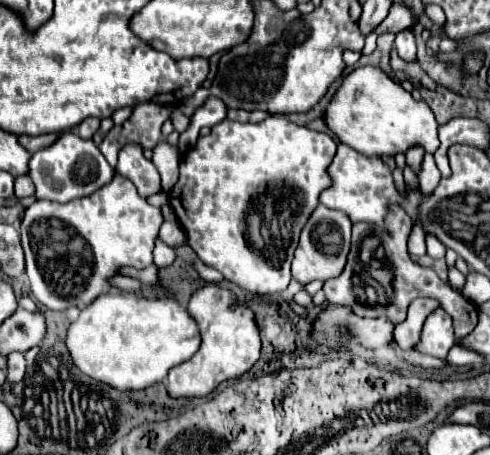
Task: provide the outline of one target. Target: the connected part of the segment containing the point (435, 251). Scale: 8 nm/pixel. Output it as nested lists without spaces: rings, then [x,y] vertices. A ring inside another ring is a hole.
[[[427,233],[427,255],[429,257],[443,257],[445,255],[445,247],[439,239],[433,237],[433,233]]]

